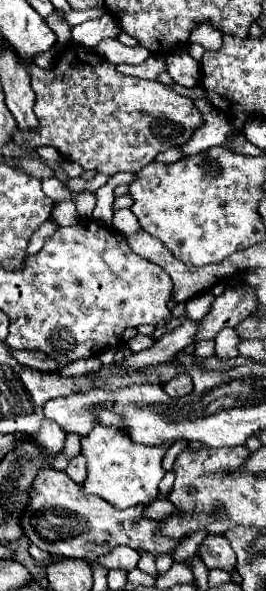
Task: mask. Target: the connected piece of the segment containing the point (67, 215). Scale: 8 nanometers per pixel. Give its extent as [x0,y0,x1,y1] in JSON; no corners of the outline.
[52,201,78,225]

